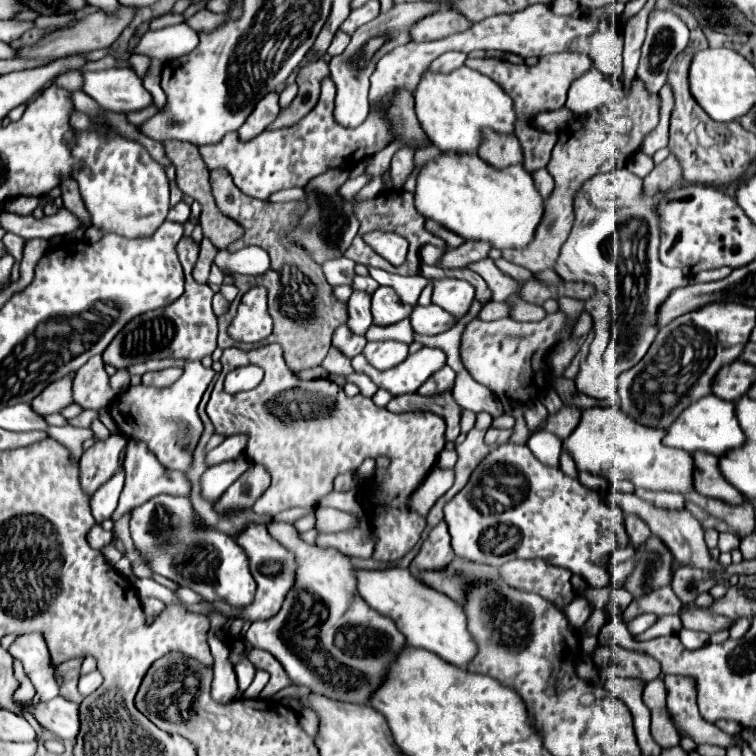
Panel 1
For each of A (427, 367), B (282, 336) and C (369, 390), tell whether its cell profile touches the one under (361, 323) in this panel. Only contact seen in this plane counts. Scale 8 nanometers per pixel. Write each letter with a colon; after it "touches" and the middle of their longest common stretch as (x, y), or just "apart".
A: apart
B: touches (347, 314)
C: apart

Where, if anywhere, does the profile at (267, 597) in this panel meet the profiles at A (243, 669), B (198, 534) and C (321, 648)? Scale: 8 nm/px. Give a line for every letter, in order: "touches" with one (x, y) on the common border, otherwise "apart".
A: apart
B: touches (251, 575)
C: touches (294, 573)

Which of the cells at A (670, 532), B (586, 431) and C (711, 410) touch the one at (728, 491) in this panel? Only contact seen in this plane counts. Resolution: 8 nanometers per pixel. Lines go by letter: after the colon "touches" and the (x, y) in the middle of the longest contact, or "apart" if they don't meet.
A: apart
B: touches (694, 470)
C: touches (705, 451)

